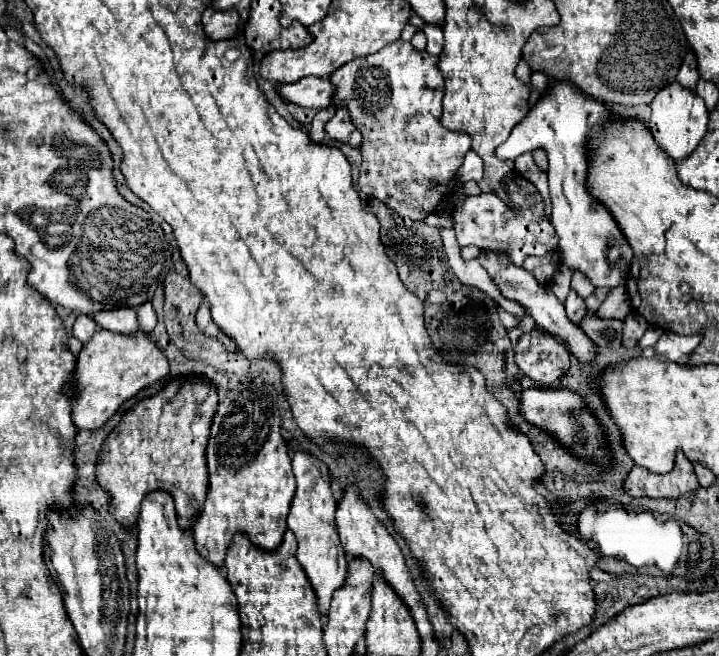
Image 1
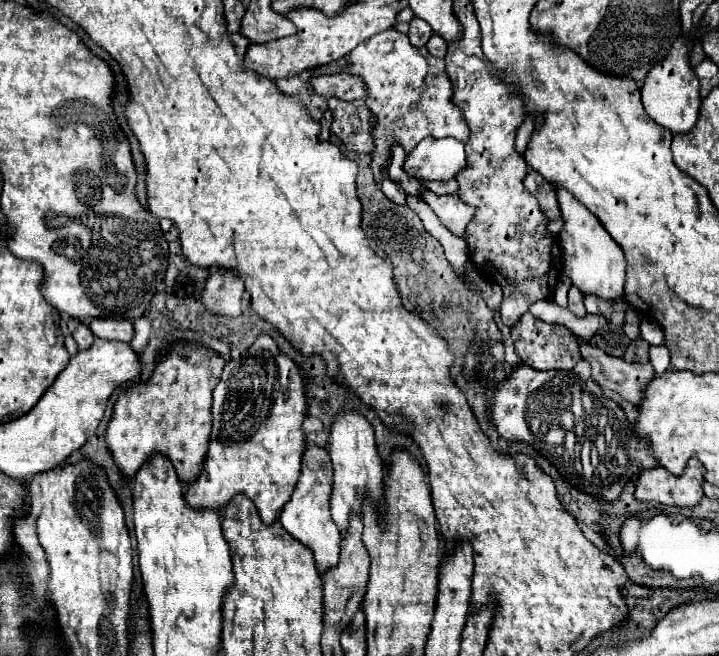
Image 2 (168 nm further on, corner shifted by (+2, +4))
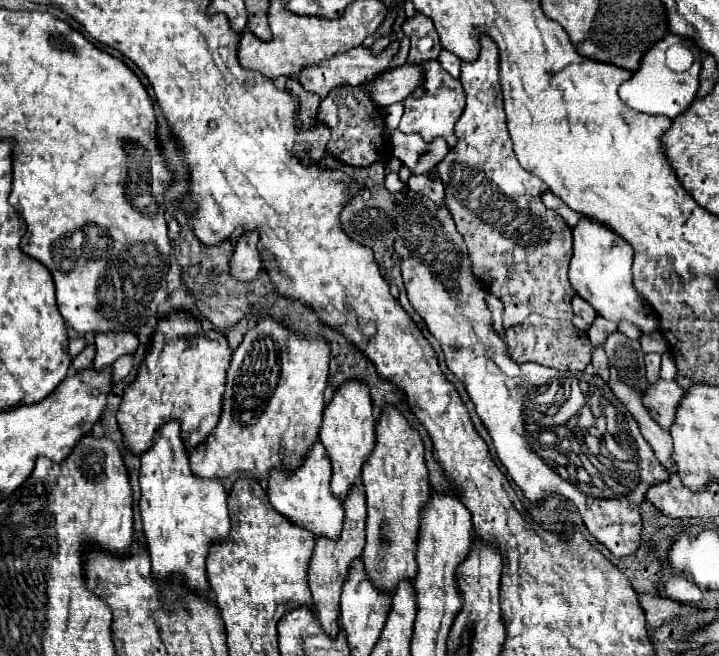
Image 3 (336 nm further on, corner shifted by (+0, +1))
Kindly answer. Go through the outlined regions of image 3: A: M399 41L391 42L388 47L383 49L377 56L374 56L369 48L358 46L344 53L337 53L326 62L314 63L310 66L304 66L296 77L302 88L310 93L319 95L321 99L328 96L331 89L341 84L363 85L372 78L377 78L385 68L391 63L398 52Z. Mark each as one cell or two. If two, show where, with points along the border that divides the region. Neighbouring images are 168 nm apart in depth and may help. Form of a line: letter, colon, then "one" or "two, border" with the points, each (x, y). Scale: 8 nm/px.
A: one

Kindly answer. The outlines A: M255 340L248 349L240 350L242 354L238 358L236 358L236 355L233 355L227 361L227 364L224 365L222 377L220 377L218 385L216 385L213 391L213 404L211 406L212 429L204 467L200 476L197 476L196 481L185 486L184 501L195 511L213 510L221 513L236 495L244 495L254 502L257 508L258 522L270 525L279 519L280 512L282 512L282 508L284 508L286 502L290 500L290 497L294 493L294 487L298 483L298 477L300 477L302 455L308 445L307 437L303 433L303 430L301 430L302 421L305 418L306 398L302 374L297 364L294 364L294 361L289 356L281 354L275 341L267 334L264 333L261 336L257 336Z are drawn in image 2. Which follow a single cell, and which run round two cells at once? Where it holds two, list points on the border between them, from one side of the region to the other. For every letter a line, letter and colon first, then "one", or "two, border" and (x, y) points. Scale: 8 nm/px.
A: one

